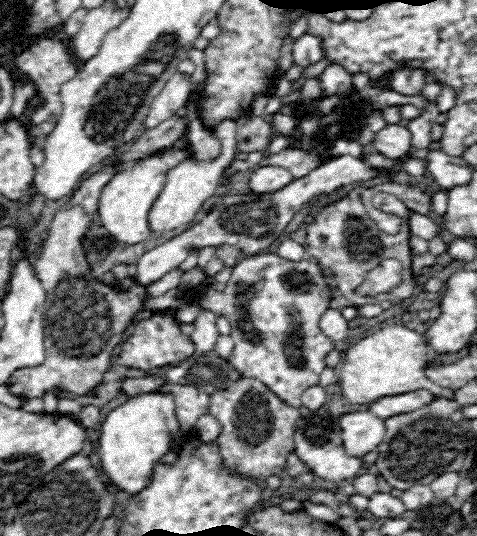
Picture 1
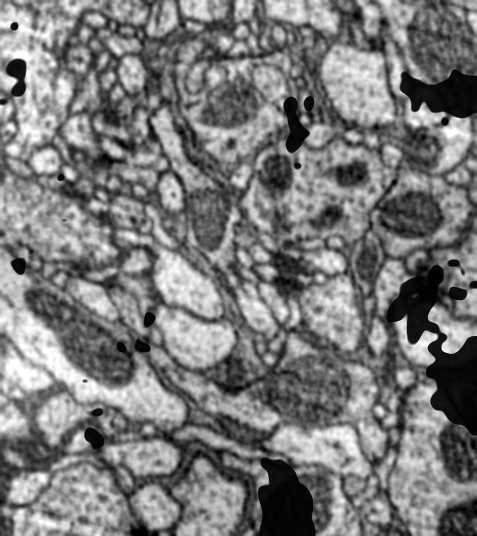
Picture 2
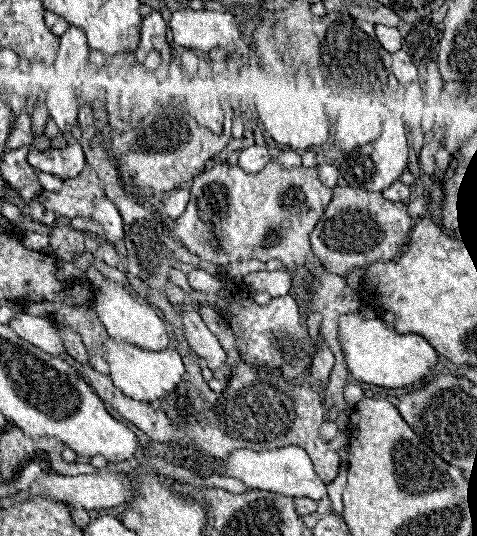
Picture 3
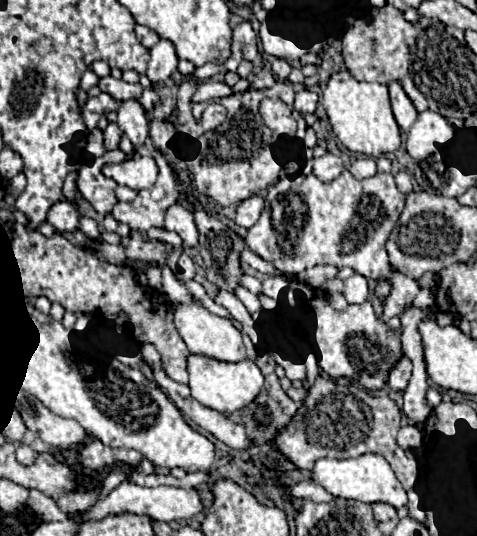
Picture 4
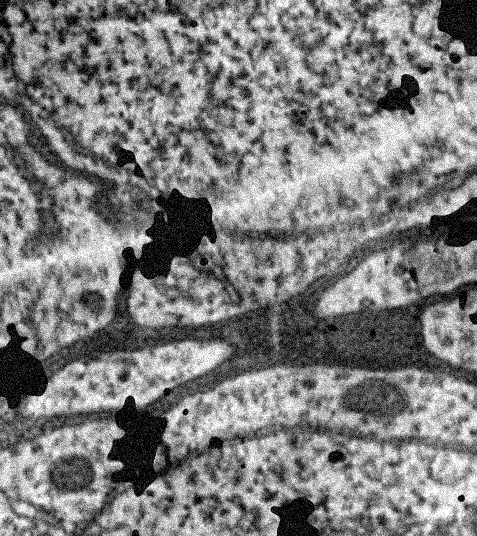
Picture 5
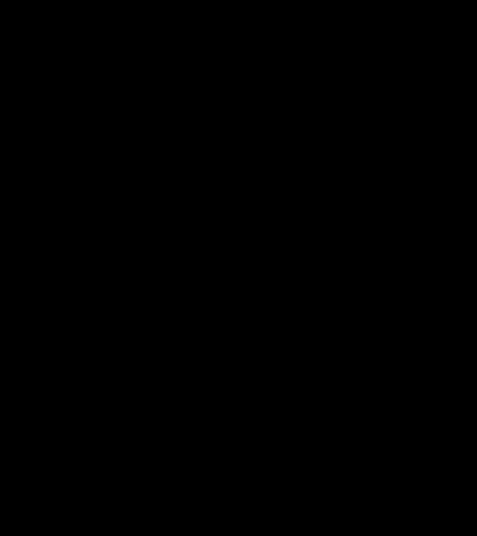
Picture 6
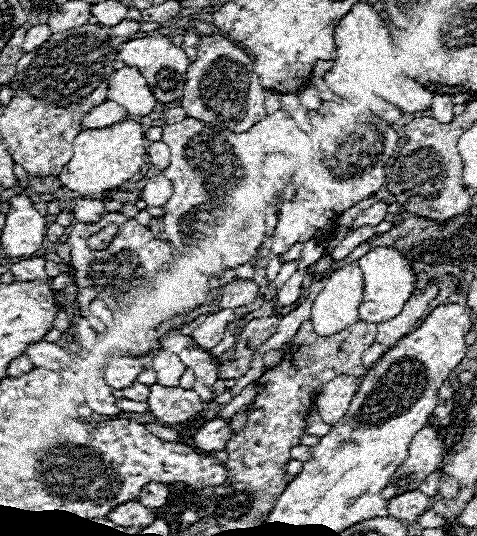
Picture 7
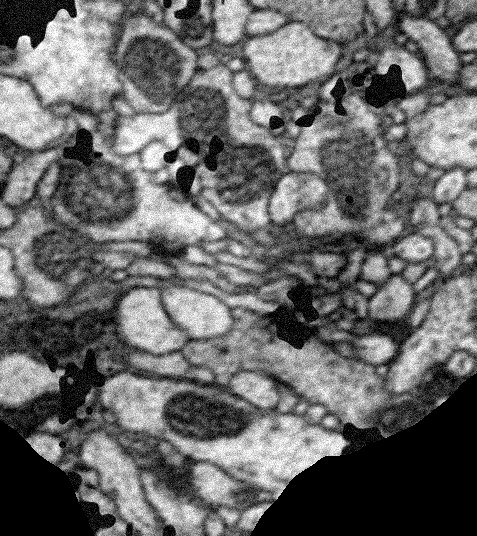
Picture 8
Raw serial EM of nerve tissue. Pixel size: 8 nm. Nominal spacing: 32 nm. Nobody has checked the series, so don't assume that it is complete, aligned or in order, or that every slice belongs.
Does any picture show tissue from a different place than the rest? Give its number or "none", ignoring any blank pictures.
5

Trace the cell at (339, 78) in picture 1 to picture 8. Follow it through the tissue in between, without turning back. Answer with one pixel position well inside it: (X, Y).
(393, 298)

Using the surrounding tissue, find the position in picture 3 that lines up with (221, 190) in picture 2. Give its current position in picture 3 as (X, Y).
(159, 218)

